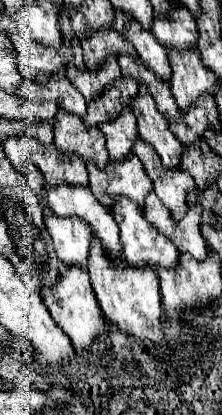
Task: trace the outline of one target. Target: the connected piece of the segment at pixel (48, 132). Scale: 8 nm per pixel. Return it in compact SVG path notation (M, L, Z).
M37 124L35 126L35 136L39 142L47 144L47 146L53 146L53 126L49 124Z

